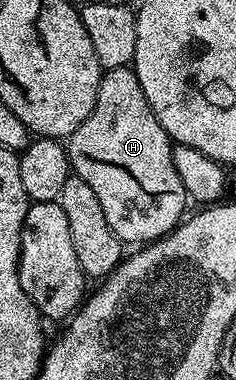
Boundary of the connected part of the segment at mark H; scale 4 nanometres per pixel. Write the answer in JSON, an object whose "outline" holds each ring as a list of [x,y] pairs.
{"outline":[[[129,66],[104,71],[99,84],[99,96],[95,100],[95,108],[91,112],[91,116],[87,116],[87,120],[83,120],[83,124],[79,124],[76,132],[69,135],[67,149],[72,173],[78,178],[87,180],[87,184],[91,184],[91,189],[95,191],[95,196],[99,199],[100,206],[103,207],[103,216],[107,216],[107,224],[111,224],[111,232],[115,232],[115,236],[119,236],[122,243],[141,242],[137,244],[150,244],[156,242],[157,239],[164,237],[182,221],[183,215],[181,213],[185,210],[187,195],[183,188],[183,180],[179,180],[179,172],[175,172],[173,148],[174,143],[171,141],[169,133],[159,124],[159,120],[151,112],[151,104],[147,104],[147,100],[143,96],[143,88],[139,84],[136,72]]]}

